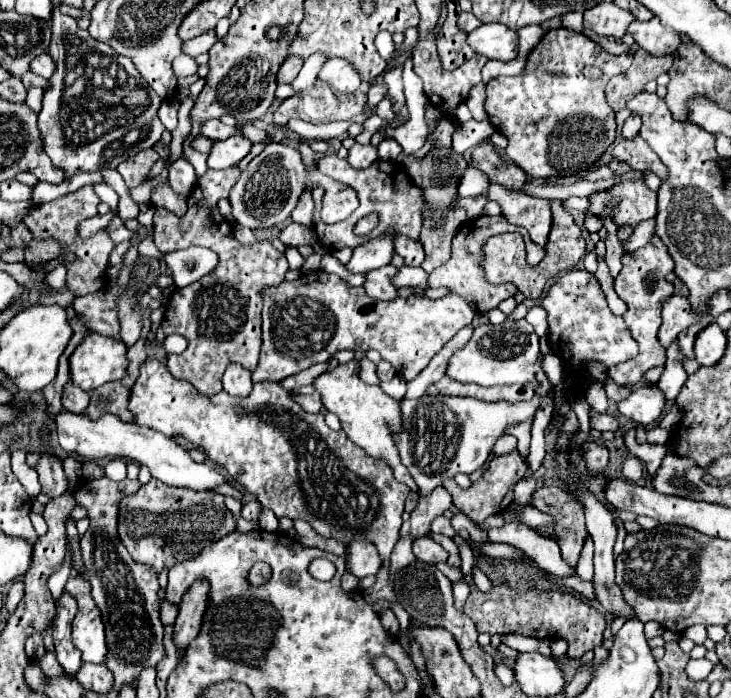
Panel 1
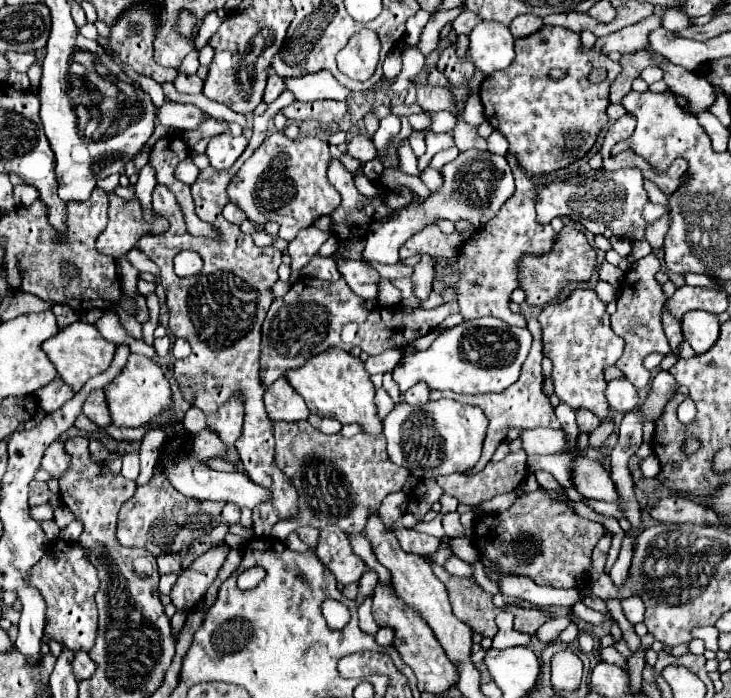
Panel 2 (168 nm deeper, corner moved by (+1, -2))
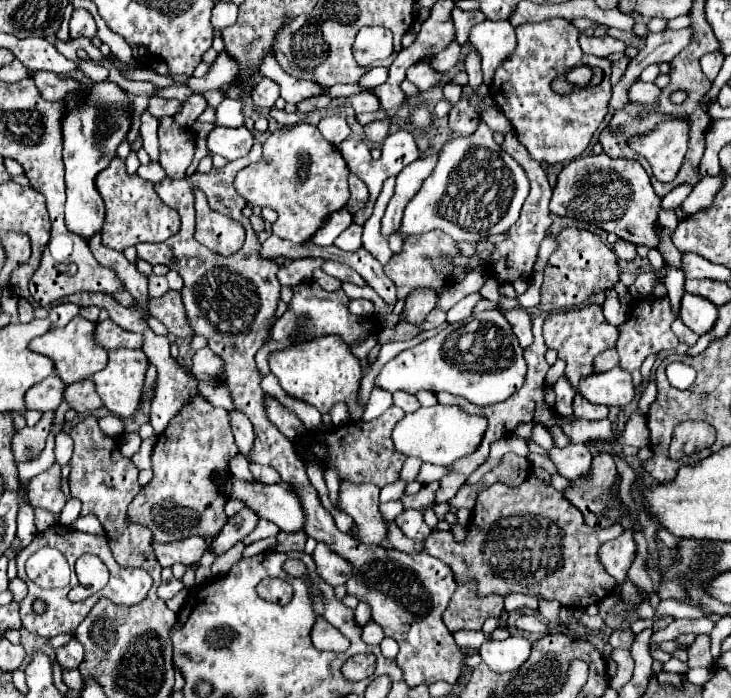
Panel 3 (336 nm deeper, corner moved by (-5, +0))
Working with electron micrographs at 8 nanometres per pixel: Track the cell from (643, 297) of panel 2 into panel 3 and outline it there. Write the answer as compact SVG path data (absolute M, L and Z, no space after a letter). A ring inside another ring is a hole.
M646 297L640 301L632 303L632 313L630 319L620 325L620 339L616 343L616 351L620 355L620 369L628 371L632 375L634 385L638 387L642 383L642 375L640 375L640 367L644 363L644 359L652 353L660 353L660 351L674 351L678 347L678 337L672 333L670 325L676 319L676 315L672 315L672 305L668 303L668 299L656 299L656 297Z

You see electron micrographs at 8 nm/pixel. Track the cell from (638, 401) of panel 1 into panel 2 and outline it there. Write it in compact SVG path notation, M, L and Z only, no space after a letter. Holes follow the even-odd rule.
M616 379L608 383L606 399L610 403L610 409L618 413L628 413L638 405L638 393L636 387L628 379Z

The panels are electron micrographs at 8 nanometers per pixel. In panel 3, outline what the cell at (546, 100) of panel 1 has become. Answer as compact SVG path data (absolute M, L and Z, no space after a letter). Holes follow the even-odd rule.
M558 17L516 27L516 41L516 51L496 69L490 85L492 99L510 119L520 143L524 143L532 159L544 163L564 163L580 157L608 113L612 89L610 61L584 55L578 45L578 31L574 25ZM590 67L600 67L604 71L604 79L596 87L586 87L592 77ZM560 73L566 73L568 81L582 85L582 89L570 95L558 95L552 91L550 83Z

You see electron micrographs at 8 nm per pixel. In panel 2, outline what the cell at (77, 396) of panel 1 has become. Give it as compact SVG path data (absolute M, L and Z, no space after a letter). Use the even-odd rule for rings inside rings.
M56 377L52 383L38 389L36 397L38 397L40 409L44 409L46 413L52 413L52 411L60 409L66 401L70 401L74 397L74 391L60 377Z

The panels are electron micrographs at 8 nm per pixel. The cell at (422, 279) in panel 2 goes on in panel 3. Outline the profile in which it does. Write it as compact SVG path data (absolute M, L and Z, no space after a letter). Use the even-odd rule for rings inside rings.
M414 291L404 301L400 321L402 323L412 323L412 325L422 325L426 321L428 313L434 309L434 305L436 305L434 291Z

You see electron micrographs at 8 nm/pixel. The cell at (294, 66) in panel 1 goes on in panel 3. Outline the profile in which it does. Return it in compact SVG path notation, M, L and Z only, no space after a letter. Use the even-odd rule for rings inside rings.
M264 77L256 83L256 87L250 93L250 99L254 101L254 105L266 107L266 109L270 109L278 97L280 97L280 87L272 79L264 79Z

